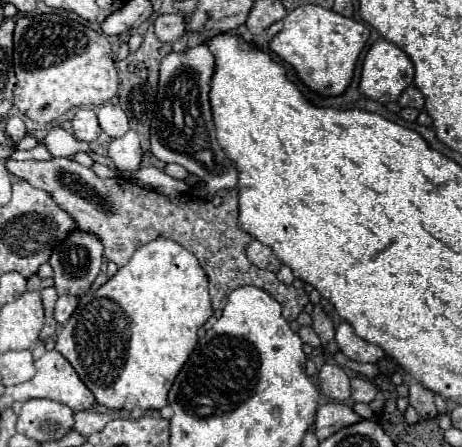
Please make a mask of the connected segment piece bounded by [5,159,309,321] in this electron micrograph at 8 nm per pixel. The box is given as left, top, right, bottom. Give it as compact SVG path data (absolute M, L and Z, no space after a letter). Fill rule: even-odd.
M49 159L49 161L5 161L9 173L19 179L25 179L37 189L45 189L57 205L75 219L77 227L89 233L95 233L103 247L105 259L113 261L117 267L125 265L133 255L137 245L145 245L157 237L169 237L179 245L189 249L205 275L209 279L209 295L213 309L223 309L229 293L243 285L257 285L265 289L283 305L283 315L287 321L295 321L303 307L309 303L309 297L303 289L295 289L293 285L285 285L277 279L275 273L263 271L255 267L247 255L245 247L253 239L247 231L239 227L239 195L235 189L229 189L223 197L223 203L215 207L211 201L198 197L183 197L182 195L170 198L143 189L127 179L101 179L95 175L93 169L79 165L73 159ZM201 223L201 233L197 233L197 225Z

